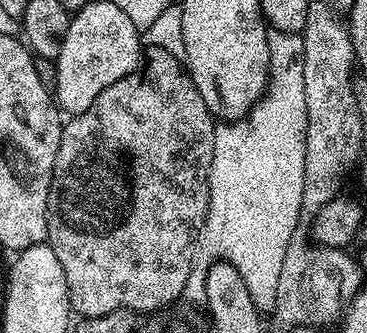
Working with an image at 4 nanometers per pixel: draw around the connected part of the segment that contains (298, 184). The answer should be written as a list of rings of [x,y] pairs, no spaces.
[[[270,29],[267,36],[269,49],[269,85],[259,101],[249,110],[244,118],[237,122],[221,124],[213,131],[215,144],[213,155],[209,161],[209,210],[205,214],[203,227],[204,237],[214,242],[213,258],[231,263],[239,272],[251,292],[251,300],[255,300],[257,309],[262,312],[272,311],[279,284],[279,272],[283,270],[283,256],[287,256],[287,248],[293,243],[294,234],[298,233],[297,221],[302,221],[301,205],[303,204],[303,176],[305,175],[305,141],[307,140],[307,99],[303,93],[303,37],[282,30]]]

